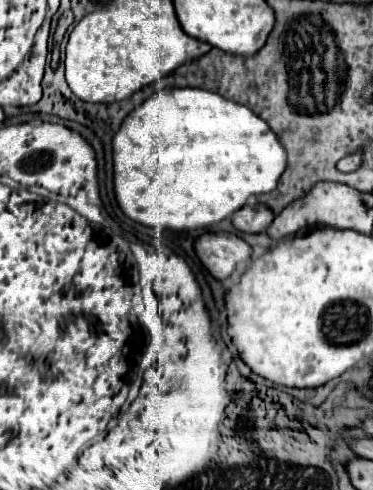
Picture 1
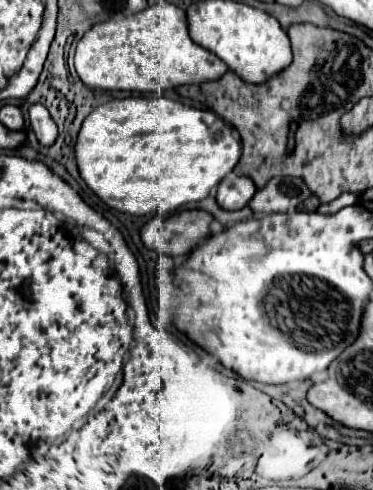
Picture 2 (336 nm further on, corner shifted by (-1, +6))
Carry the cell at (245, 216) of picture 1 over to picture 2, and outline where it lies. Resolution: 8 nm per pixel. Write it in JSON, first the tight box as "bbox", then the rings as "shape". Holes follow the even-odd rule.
{"bbox":[217,174,257,210],"shape":[[[231,174],[217,188],[217,204],[225,210],[241,210],[249,204],[249,200],[255,196],[255,192],[257,192],[257,188],[249,178]]]}

